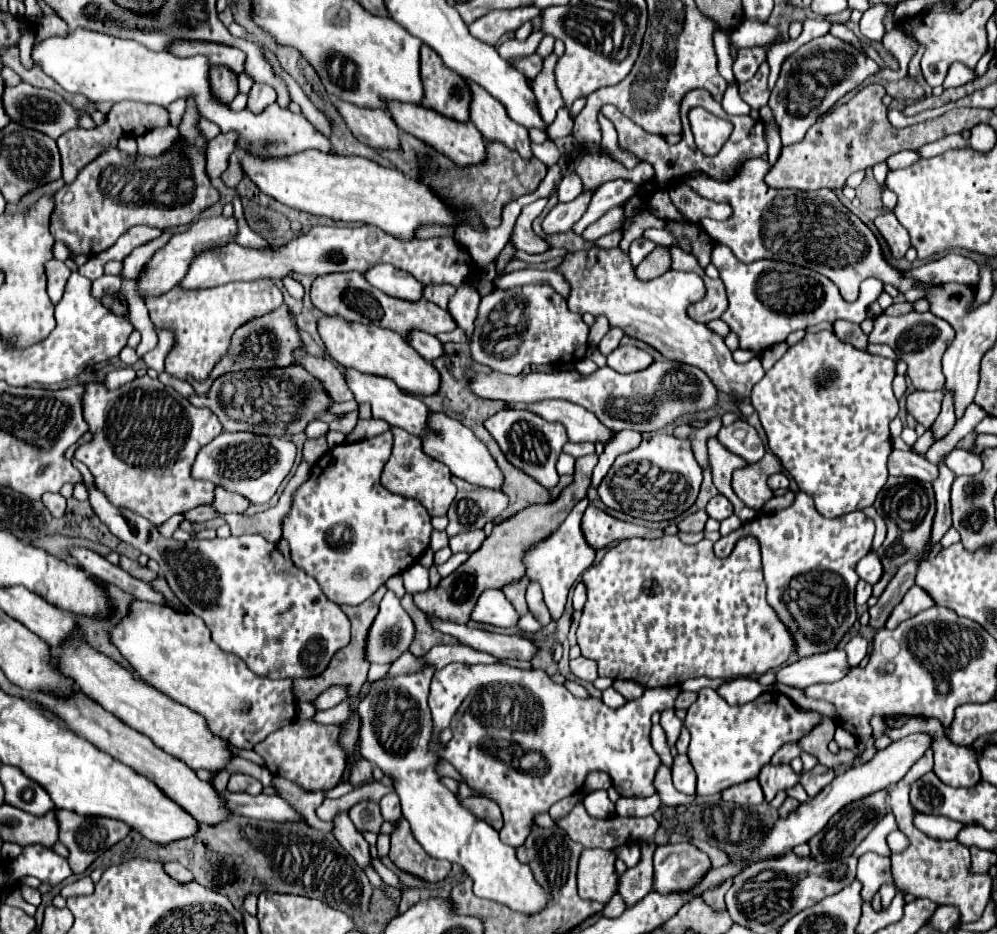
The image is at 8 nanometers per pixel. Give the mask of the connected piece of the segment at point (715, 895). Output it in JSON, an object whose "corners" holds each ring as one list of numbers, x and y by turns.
{"corners":[[727,880,721,888,717,888,717,890,713,890,713,892,707,892,703,898,707,900,707,904,709,904,709,908,711,910,715,910,715,912,725,912,725,892,731,888,731,880]]}

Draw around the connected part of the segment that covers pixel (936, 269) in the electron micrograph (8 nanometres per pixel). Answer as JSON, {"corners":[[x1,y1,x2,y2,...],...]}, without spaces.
{"corners":[[947,254,941,260,909,270,909,276,921,282,935,282,935,284,961,282,967,286,977,286,979,282,977,266,973,264,973,260,967,256,959,256,959,254]]}

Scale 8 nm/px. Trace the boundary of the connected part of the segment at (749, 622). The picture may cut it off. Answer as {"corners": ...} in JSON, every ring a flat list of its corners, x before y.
{"corners":[[661,536,661,538,629,538,621,540,617,546,609,548,601,562,593,564,585,574,583,582,587,586,587,602,579,620,577,628,577,642,581,648,581,654,585,658,597,660,599,676,607,676,611,680,633,680,641,684,643,688,657,688,657,686,679,686,687,678,697,676,709,676,709,678,739,678,739,676,759,676,765,674,771,668,783,666,789,656,793,654,793,640,789,630,779,622,773,608,765,600,765,582,761,572,761,554,759,554,759,542,751,536,741,538,733,552,727,558,717,558,713,554,713,542,703,538,699,544,687,546,677,536]]}

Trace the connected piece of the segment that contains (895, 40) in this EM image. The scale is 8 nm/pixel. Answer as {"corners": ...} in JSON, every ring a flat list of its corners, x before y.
{"corners":[[895,20,893,28,883,36,883,46,899,60,899,70,881,69,876,76,884,80,899,80,908,75,909,60,915,56,915,52,919,50,919,44,915,44,911,40,911,36,907,36,907,32,903,32,901,28,903,20]]}

